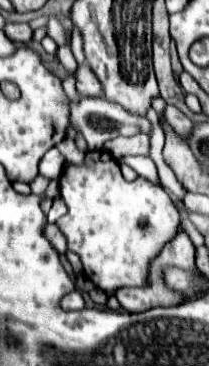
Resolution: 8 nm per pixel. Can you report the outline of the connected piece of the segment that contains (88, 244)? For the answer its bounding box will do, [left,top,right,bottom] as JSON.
[57,151,179,293]

